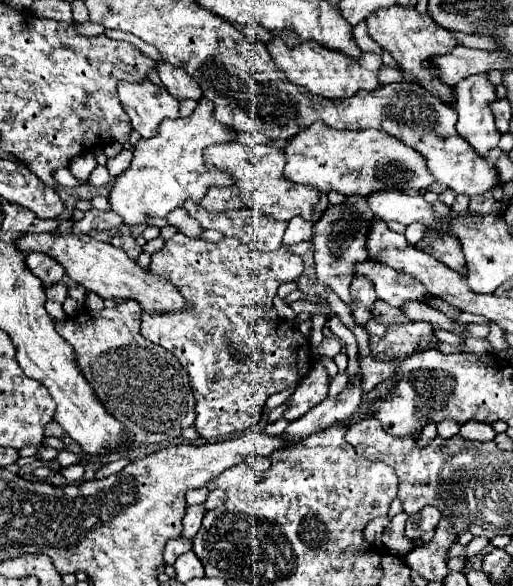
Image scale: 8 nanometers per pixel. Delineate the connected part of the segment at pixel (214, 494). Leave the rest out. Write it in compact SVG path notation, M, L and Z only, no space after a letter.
M215 489L215 491L211 491L209 493L209 497L207 497L207 501L203 503L203 507L209 511L209 509L217 509L221 503L225 503L225 491L221 491L221 489Z

